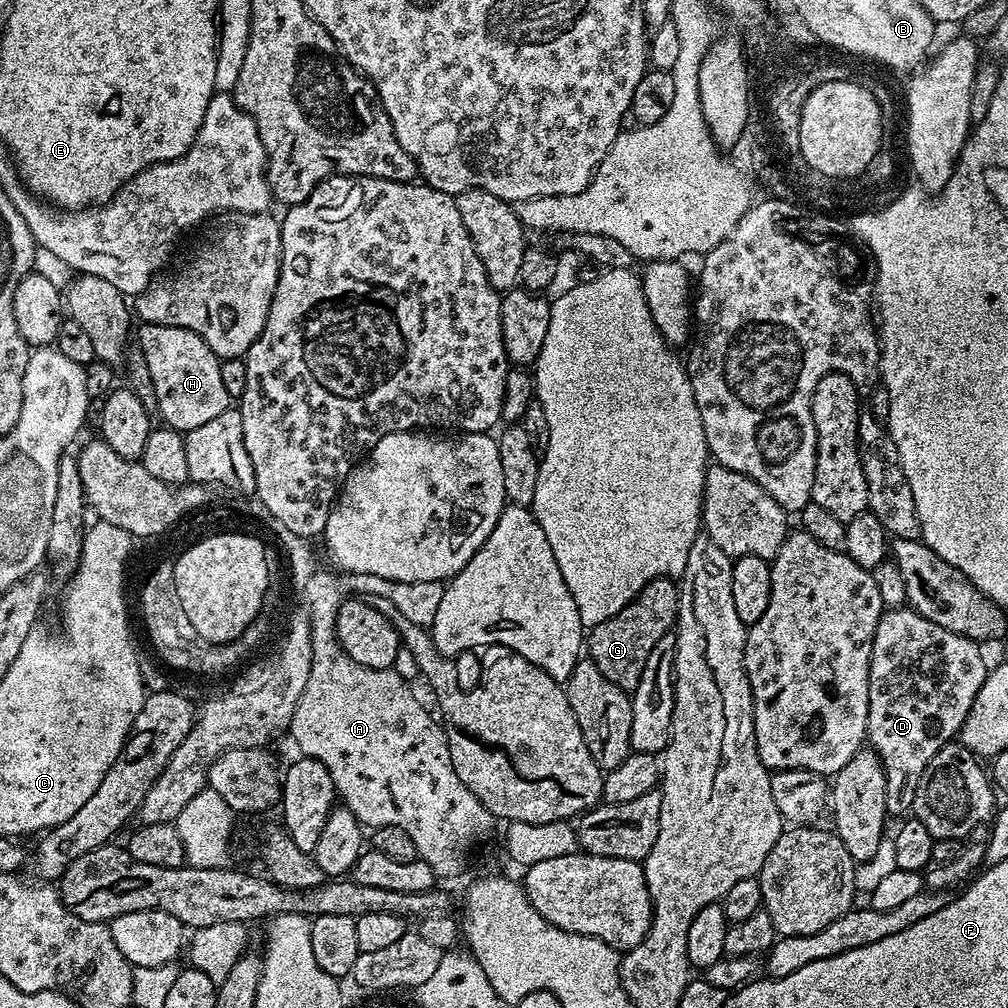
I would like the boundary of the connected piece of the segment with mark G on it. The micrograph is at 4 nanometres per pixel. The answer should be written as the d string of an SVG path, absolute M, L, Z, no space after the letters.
M665 578L651 580L629 604L622 606L614 618L606 618L606 622L598 622L598 626L587 629L586 656L602 670L614 686L629 694L636 691L642 678L642 670L646 666L646 658L650 658L650 650L663 636L673 631L678 615L678 584L675 579Z

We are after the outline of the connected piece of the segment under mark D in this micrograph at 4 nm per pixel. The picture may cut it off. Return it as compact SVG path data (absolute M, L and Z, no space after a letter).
M896 606L880 615L870 658L866 740L872 751L878 754L884 767L886 810L889 817L903 817L911 813L916 787L930 758L934 758L941 746L949 743L964 725L974 698L978 690L982 690L982 682L990 671L989 665L984 665L980 648L977 641L954 634L946 630L946 626L938 626L922 618L922 614L918 614L910 606Z

